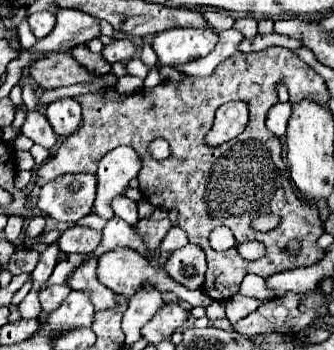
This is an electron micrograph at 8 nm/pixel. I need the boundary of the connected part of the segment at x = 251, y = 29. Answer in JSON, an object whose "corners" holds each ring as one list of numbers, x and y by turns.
{"corners":[[238,18,234,22,234,28,238,32,242,32,244,38,254,38,258,34,258,28,256,28,256,20,254,18]]}

